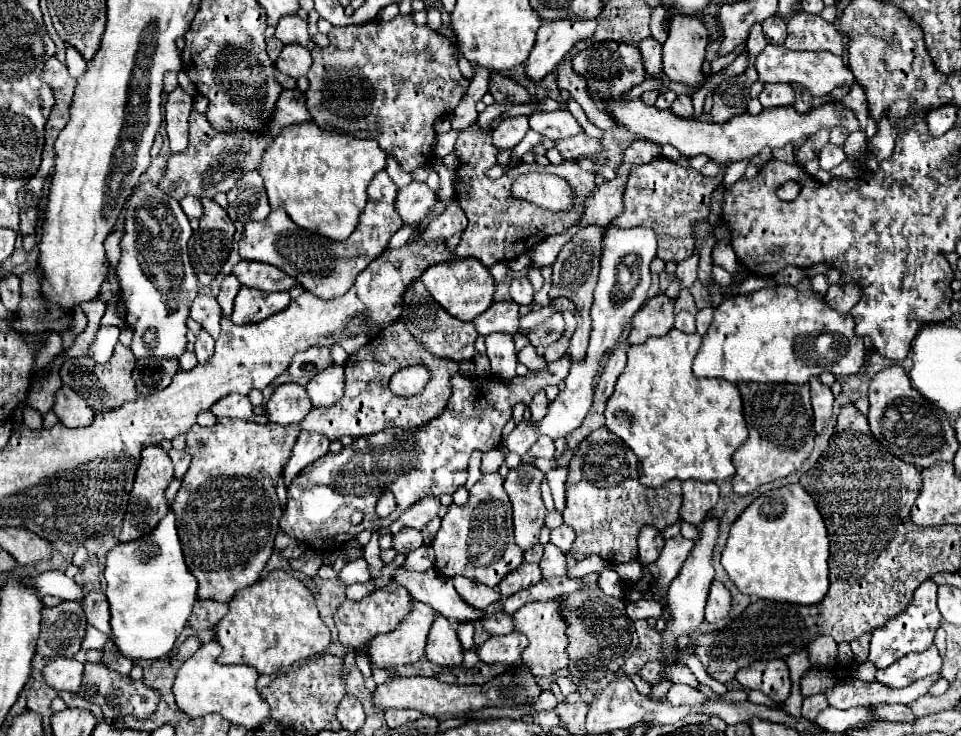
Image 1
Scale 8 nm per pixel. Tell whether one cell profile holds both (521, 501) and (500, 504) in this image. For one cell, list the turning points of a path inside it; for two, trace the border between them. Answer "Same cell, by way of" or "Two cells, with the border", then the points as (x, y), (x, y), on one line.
Two cells, with the border (503, 480), (504, 489), (513, 507), (515, 542), (523, 552)

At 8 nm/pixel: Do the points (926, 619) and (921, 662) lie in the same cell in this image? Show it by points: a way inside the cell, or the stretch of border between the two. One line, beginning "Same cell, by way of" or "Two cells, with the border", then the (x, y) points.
Two cells, with the border (879, 670), (889, 667), (894, 661), (900, 660), (900, 657), (905, 657), (907, 654), (913, 652), (921, 653), (929, 649), (933, 644)

